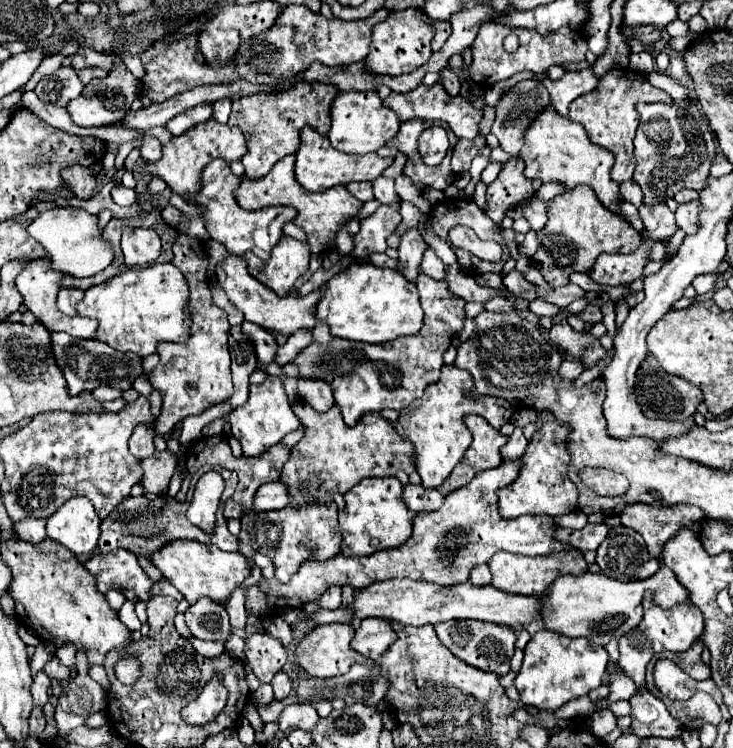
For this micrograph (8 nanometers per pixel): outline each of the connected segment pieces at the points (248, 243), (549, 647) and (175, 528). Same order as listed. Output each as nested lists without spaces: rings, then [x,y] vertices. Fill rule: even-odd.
[[[216,159],[214,163],[206,165],[206,171],[202,171],[202,191],[196,199],[190,199],[190,203],[198,203],[206,209],[206,215],[204,215],[206,231],[214,241],[222,243],[228,249],[228,253],[244,255],[246,251],[252,251],[262,261],[266,261],[270,257],[270,251],[282,239],[284,225],[296,219],[296,211],[292,207],[282,207],[282,205],[276,205],[276,207],[272,205],[258,211],[246,211],[234,199],[234,191],[238,189],[238,185],[240,185],[240,177],[232,175],[228,163],[222,163],[222,159]]]
[[[538,631],[524,649],[524,663],[516,675],[516,689],[524,705],[538,709],[558,709],[564,703],[588,695],[602,685],[608,665],[608,653],[604,647],[590,643],[586,637],[566,637],[556,631]]]
[[[146,495],[142,497],[126,497],[102,523],[100,523],[100,539],[98,539],[98,549],[100,553],[110,553],[116,549],[126,549],[130,553],[134,553],[136,557],[146,557],[152,559],[152,553],[156,553],[158,549],[162,549],[164,545],[178,541],[178,539],[192,539],[192,541],[202,541],[202,543],[210,543],[216,545],[218,549],[224,551],[238,551],[238,539],[234,535],[228,533],[226,527],[226,519],[222,517],[222,507],[218,509],[218,517],[216,517],[216,527],[214,533],[206,533],[200,527],[192,525],[186,519],[186,509],[188,509],[188,501],[176,501],[170,499],[168,495],[160,497],[160,509],[154,507],[154,501],[148,499]]]

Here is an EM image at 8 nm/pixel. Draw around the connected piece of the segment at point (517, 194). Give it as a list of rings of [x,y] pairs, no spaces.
[[[512,157],[510,161],[504,163],[496,181],[488,185],[484,213],[494,221],[504,219],[506,211],[512,205],[520,205],[532,195],[534,195],[534,187],[532,187],[532,181],[526,179],[522,173],[522,159]]]

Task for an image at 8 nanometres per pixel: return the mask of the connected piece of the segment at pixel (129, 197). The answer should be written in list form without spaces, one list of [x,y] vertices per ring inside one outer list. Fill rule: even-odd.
[[[116,185],[112,189],[112,199],[114,199],[114,203],[118,203],[122,207],[130,207],[136,201],[136,191],[128,189],[124,185]]]

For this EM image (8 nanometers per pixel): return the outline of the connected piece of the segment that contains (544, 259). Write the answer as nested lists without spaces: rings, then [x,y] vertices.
[[[576,187],[550,201],[548,223],[538,231],[538,251],[532,257],[532,267],[542,273],[552,289],[558,289],[570,283],[568,277],[574,271],[588,273],[600,253],[634,253],[640,245],[642,237],[628,221],[602,207],[590,187]]]

